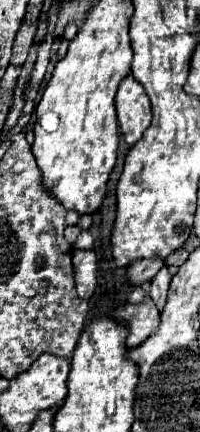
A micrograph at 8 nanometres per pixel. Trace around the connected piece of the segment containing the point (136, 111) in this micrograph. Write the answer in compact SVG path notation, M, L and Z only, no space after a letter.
M127 75L115 97L119 127L129 145L135 145L151 123L151 103L141 83Z

